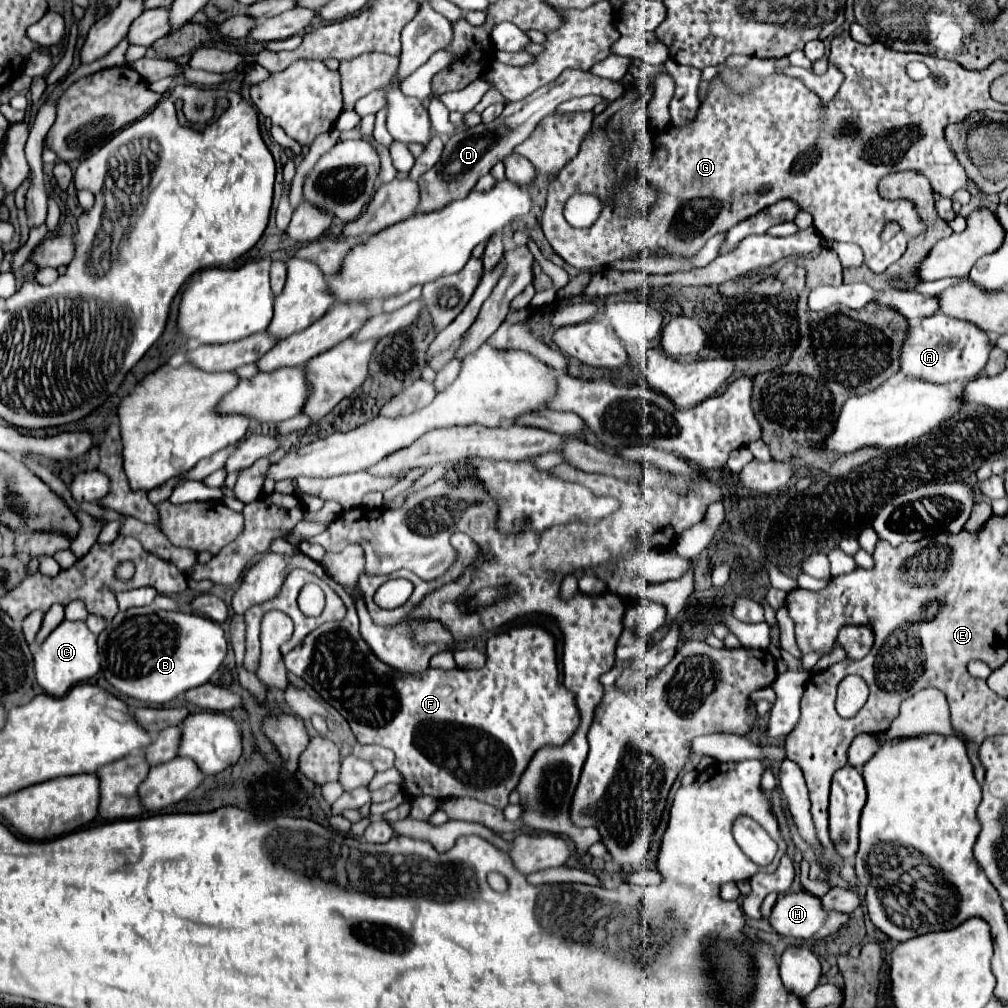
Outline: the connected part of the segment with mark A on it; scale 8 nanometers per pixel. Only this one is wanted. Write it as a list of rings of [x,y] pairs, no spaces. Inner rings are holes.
[[[935,312],[933,316],[921,320],[919,326],[907,330],[907,340],[901,346],[901,372],[905,376],[929,380],[933,384],[965,382],[985,368],[989,350],[989,338],[977,326]]]

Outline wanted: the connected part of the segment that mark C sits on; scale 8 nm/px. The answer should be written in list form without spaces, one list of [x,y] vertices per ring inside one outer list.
[[[63,620],[39,646],[35,656],[35,676],[37,684],[51,696],[63,696],[75,684],[89,680],[99,670],[97,636],[87,628],[85,622]]]

